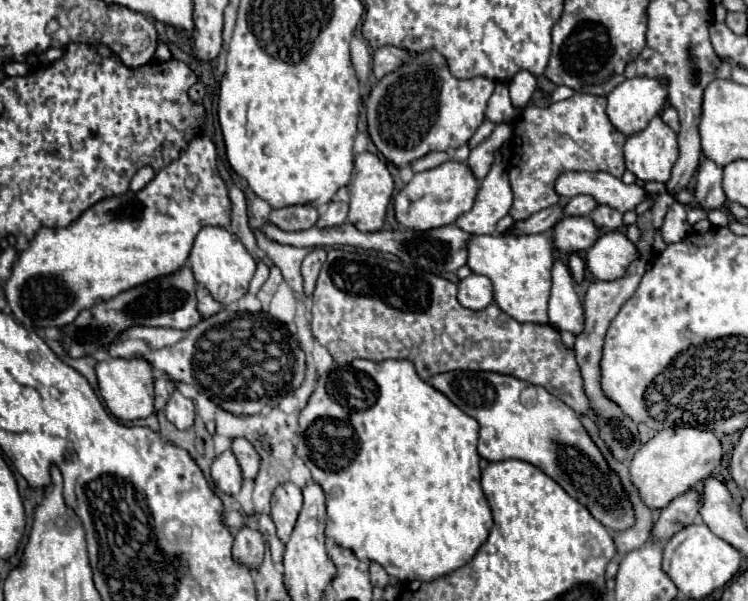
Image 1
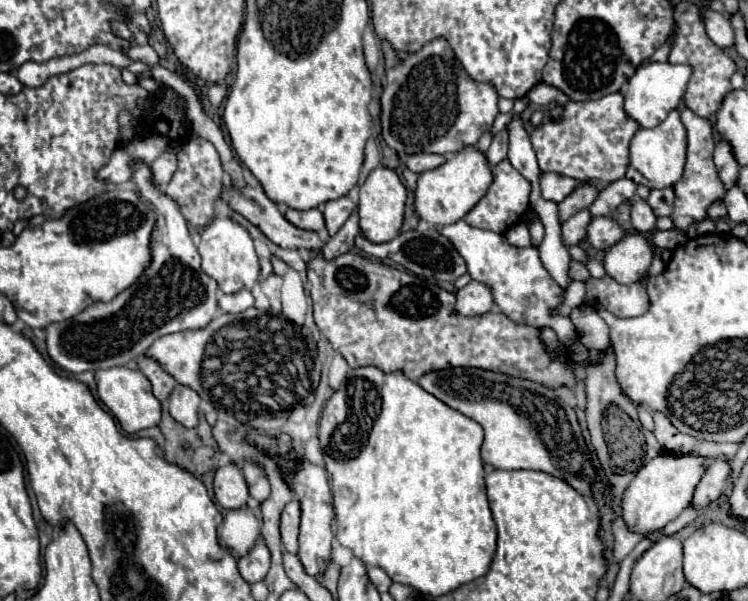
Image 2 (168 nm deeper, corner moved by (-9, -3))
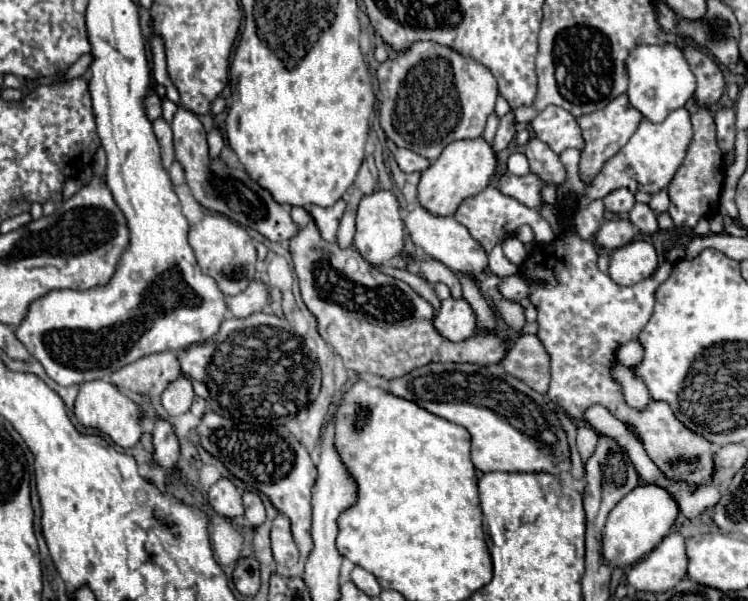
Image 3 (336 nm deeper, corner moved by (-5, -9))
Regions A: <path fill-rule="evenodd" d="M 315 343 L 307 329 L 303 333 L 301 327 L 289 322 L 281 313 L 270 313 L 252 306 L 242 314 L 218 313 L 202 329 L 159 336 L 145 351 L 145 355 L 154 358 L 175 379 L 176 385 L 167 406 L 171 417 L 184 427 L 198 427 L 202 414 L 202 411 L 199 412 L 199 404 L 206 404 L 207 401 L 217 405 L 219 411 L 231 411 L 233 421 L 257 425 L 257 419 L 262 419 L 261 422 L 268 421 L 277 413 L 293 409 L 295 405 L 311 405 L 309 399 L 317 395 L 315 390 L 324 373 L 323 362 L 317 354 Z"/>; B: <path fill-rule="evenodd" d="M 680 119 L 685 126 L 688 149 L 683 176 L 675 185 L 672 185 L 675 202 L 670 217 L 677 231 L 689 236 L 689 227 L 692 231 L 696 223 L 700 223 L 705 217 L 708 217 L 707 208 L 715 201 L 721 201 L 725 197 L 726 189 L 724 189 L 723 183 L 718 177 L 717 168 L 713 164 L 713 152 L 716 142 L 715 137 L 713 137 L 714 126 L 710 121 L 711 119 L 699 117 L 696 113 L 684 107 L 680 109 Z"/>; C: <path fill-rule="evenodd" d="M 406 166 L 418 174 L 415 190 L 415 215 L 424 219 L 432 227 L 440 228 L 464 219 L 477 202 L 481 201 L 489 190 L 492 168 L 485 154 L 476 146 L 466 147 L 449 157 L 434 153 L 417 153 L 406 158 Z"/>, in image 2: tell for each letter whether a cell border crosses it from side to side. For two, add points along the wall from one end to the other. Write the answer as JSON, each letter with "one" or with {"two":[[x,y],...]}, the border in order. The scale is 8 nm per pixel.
{"A":{"two":[[176,384],[180,383],[189,386],[200,396],[203,402]]},"B":"one","C":{"two":[[447,157],[435,168],[418,174]]}}

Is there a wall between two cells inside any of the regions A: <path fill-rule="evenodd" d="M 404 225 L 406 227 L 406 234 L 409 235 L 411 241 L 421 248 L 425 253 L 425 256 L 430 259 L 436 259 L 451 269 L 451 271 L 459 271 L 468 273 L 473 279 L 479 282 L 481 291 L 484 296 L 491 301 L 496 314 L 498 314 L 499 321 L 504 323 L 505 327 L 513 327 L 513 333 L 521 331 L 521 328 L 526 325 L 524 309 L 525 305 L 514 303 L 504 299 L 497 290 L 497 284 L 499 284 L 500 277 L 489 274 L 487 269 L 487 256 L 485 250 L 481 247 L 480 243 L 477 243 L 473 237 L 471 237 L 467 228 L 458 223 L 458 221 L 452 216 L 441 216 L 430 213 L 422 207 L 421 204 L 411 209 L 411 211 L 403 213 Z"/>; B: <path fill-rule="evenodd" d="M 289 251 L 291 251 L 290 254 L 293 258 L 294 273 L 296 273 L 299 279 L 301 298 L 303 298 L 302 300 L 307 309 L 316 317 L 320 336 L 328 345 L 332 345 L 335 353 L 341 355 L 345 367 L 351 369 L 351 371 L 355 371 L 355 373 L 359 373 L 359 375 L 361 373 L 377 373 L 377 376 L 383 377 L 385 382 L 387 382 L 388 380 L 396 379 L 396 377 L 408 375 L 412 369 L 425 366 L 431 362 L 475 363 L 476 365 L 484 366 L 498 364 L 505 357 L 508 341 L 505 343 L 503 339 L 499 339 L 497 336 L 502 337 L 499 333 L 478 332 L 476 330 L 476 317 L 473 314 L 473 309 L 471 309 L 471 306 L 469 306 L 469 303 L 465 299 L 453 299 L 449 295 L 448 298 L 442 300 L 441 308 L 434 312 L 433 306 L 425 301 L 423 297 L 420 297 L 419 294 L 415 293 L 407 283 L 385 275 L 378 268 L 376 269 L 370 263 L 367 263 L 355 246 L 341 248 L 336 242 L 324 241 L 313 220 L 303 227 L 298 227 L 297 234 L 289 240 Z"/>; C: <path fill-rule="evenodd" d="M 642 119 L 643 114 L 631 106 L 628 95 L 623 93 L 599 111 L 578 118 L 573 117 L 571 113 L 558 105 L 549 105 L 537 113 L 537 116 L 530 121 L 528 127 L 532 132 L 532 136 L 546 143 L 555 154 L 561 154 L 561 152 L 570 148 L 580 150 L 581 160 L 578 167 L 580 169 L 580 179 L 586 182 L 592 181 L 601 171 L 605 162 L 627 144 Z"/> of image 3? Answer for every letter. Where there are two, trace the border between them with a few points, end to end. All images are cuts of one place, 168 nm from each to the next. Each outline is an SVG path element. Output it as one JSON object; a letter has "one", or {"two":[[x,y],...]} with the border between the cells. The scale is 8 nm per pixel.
{"A":"one","B":{"two":[[435,312],[431,320],[432,325],[449,340],[464,340],[476,330]]},"C":{"two":[[577,118],[576,120],[584,139],[582,150]]}}

